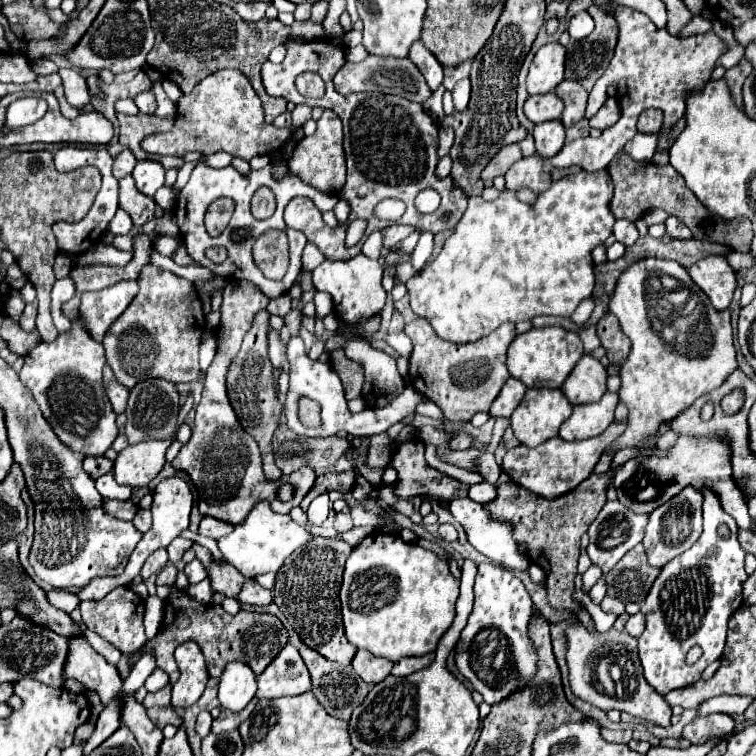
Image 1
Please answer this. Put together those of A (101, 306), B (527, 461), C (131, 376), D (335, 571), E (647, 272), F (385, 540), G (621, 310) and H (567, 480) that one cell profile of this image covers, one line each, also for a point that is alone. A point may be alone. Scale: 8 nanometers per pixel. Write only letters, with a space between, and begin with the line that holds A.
A
B H
C
D
E G
F

